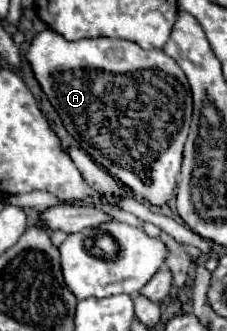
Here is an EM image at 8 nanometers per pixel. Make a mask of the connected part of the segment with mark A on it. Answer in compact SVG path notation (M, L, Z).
M44 29L32 37L26 61L44 95L60 115L66 131L80 143L80 147L110 175L132 189L138 199L162 207L172 197L180 173L182 147L192 121L192 93L180 65L162 49L144 51L134 41L96 37L72 43L52 29Z

